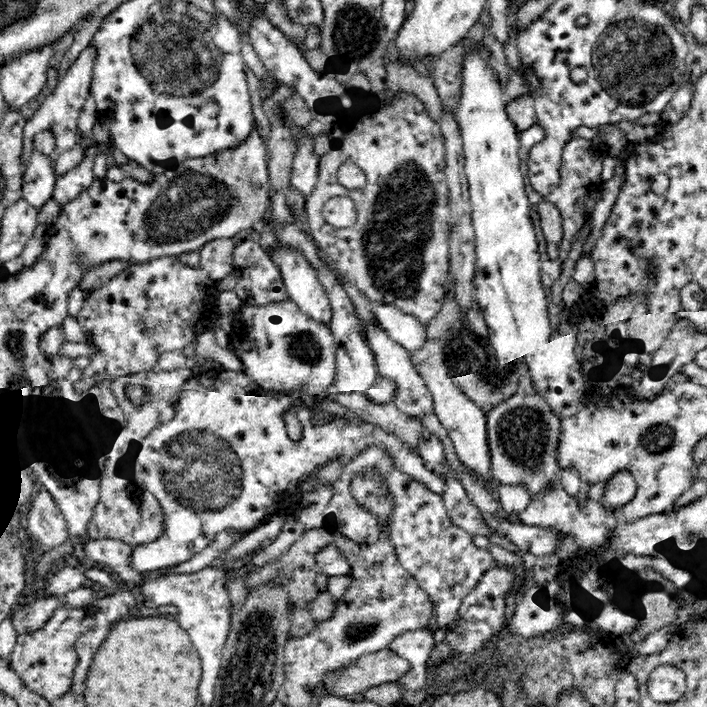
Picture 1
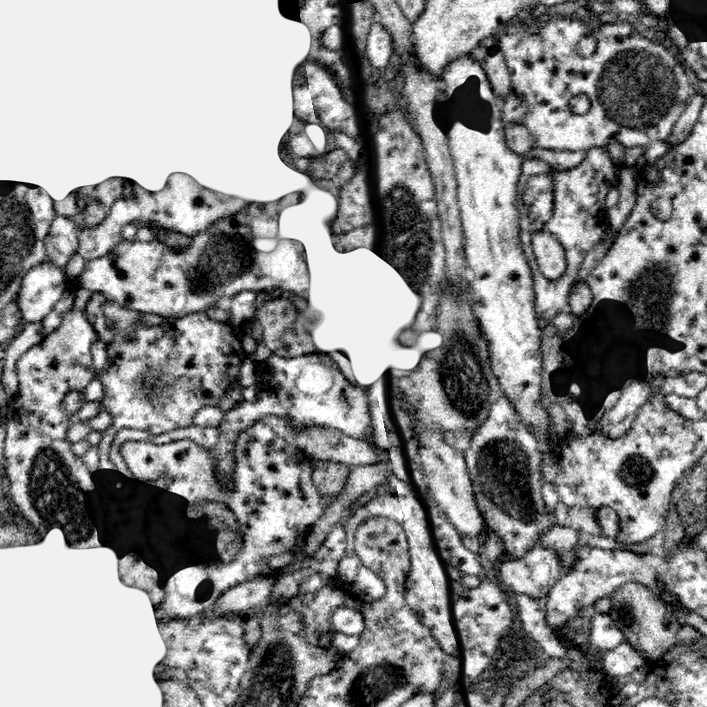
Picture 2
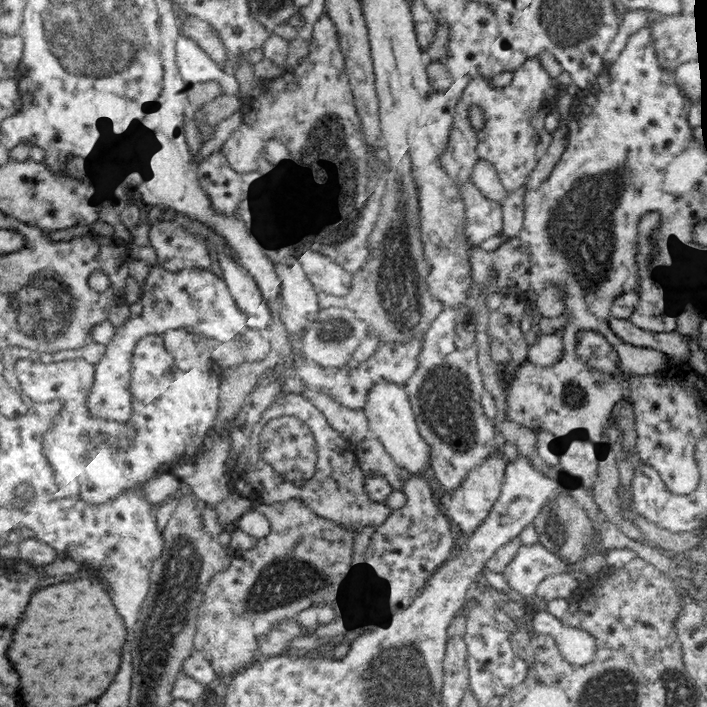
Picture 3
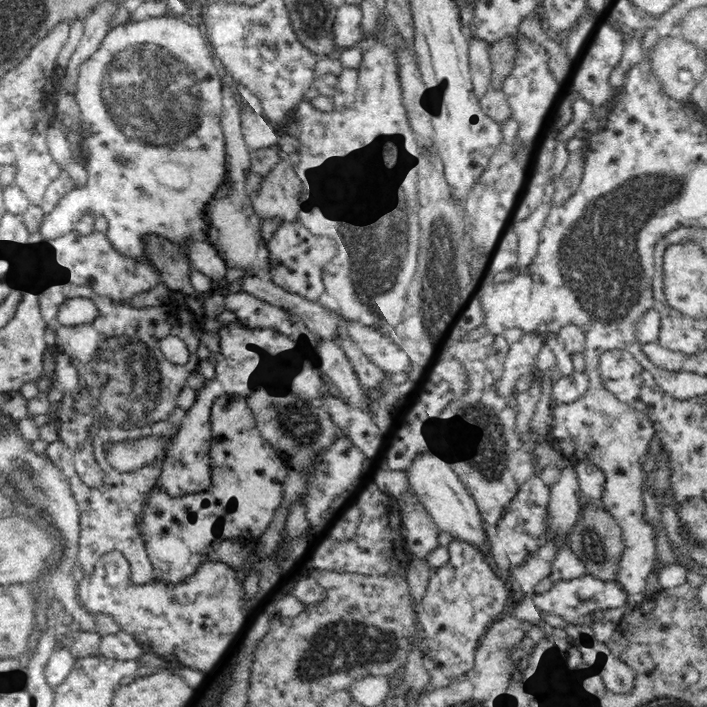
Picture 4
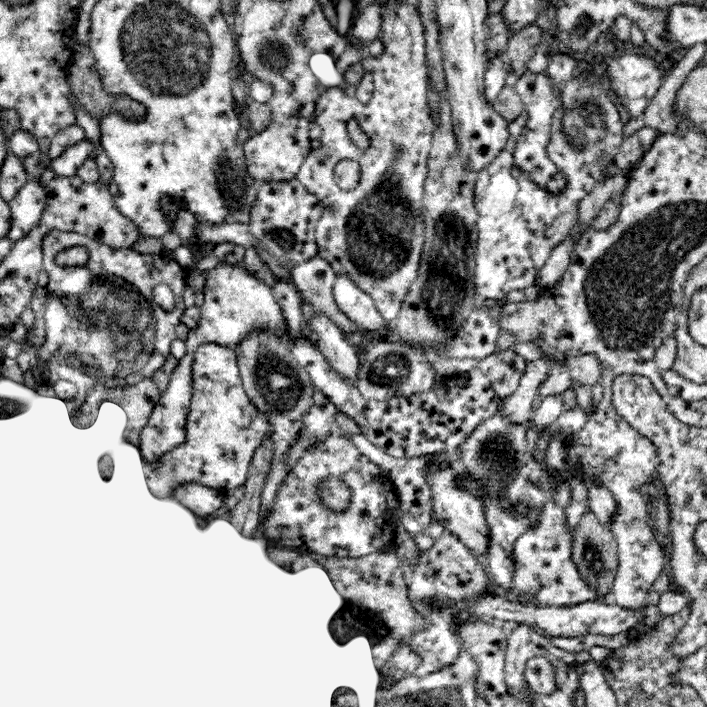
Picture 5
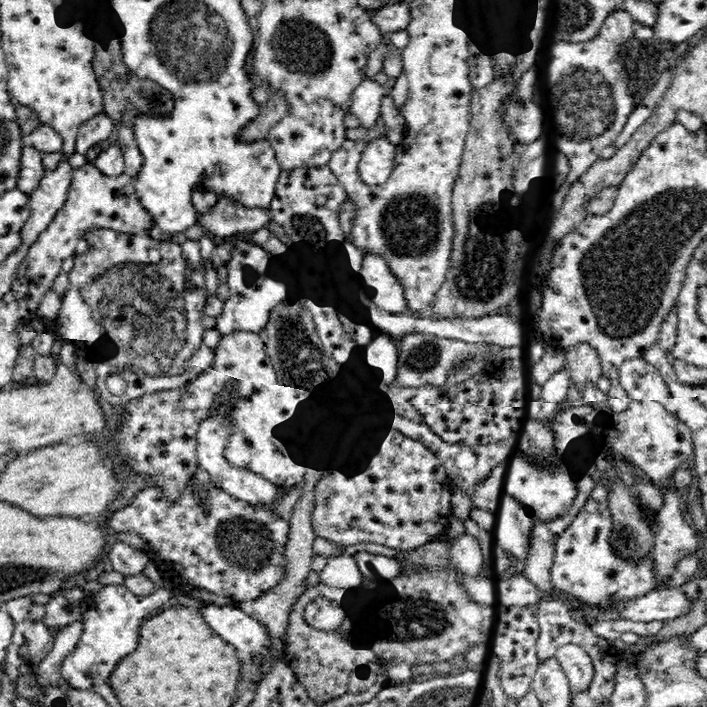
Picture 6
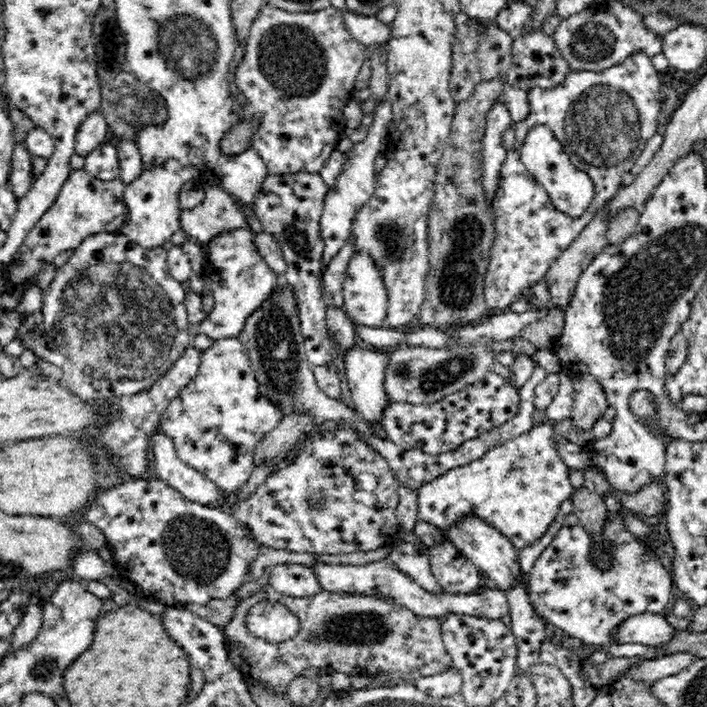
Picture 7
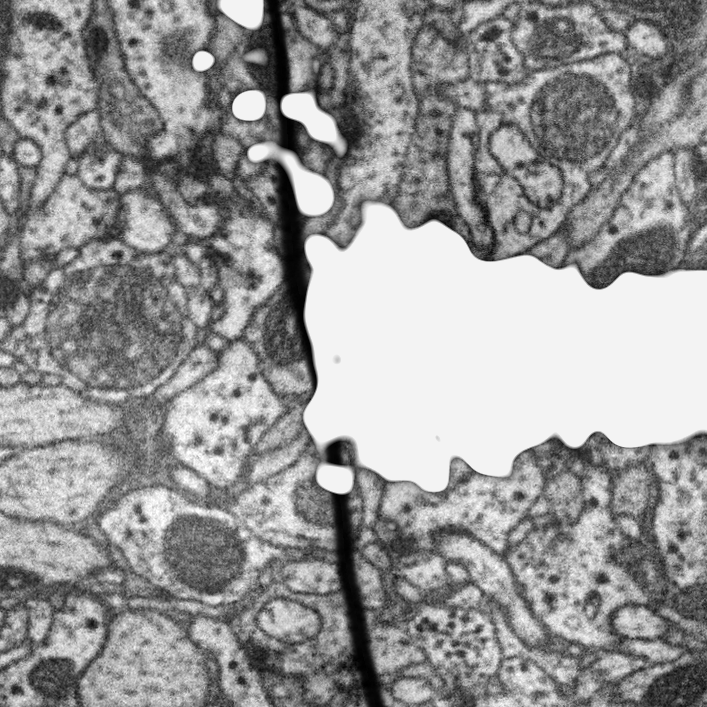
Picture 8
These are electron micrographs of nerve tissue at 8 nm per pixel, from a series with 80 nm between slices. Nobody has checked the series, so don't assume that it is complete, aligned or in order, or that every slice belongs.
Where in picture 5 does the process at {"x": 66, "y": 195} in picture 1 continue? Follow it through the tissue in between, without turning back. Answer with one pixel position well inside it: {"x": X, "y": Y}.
{"x": 161, "y": 38}

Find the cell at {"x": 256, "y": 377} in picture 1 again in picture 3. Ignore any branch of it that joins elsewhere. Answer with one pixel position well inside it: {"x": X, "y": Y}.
{"x": 192, "y": 299}

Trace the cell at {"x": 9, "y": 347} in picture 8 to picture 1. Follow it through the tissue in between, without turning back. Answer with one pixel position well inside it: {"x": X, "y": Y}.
{"x": 160, "y": 306}

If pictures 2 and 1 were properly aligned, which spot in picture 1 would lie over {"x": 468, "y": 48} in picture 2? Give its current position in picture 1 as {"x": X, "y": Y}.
{"x": 474, "y": 17}

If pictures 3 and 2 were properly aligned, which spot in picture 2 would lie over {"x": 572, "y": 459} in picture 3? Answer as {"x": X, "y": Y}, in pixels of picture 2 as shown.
{"x": 639, "y": 535}

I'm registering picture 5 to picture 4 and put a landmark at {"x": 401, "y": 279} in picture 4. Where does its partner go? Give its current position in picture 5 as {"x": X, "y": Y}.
{"x": 408, "y": 274}

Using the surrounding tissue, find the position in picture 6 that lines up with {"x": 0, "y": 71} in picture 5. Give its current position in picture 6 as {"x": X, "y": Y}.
{"x": 22, "y": 62}

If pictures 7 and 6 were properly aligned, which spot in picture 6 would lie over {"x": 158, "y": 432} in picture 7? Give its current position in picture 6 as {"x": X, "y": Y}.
{"x": 202, "y": 430}

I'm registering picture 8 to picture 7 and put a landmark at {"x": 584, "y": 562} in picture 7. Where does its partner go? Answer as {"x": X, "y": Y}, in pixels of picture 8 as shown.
{"x": 563, "y": 556}

